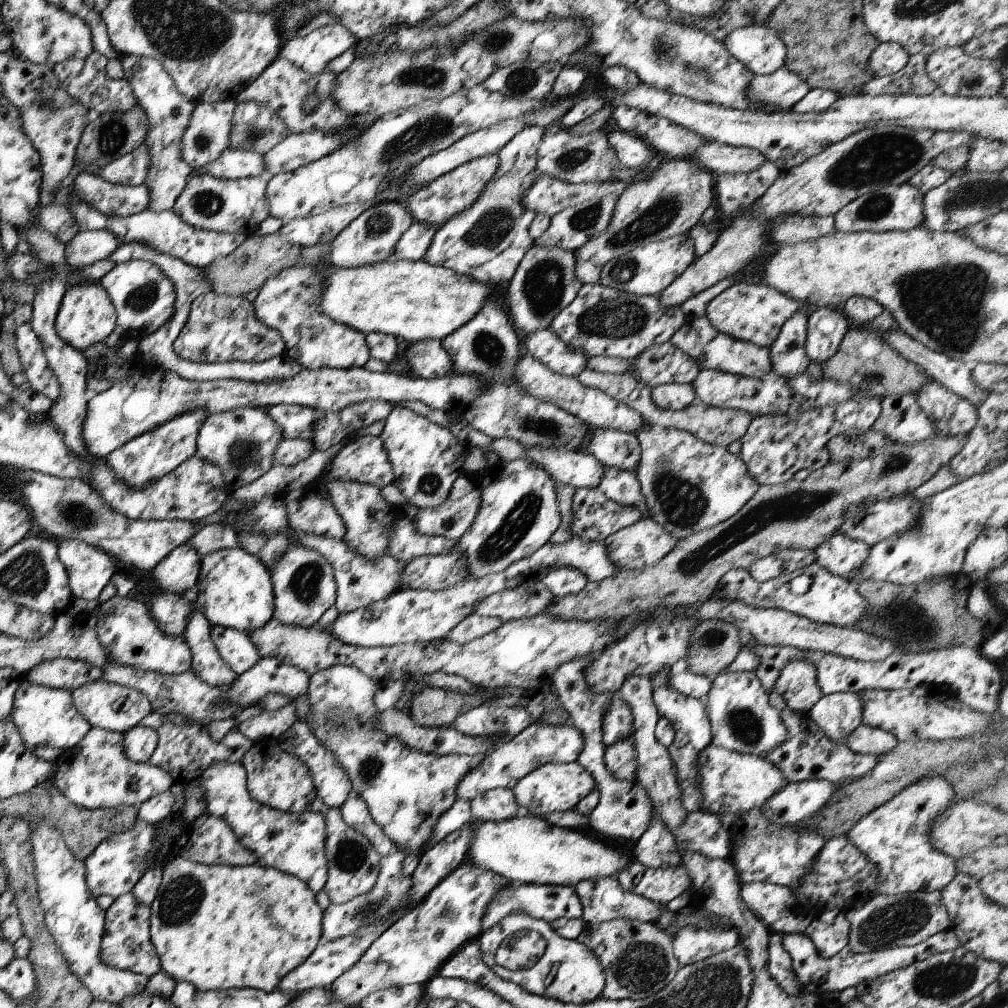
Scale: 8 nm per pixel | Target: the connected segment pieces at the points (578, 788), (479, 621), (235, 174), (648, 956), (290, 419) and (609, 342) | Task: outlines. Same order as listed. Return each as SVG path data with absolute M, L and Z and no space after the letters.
M577 761L572 763L549 763L536 768L522 780L511 791L514 794L516 804L526 808L531 816L544 817L552 812L565 812L575 809L584 796L588 796L594 786L594 778L588 770L584 770Z
M473 613L465 620L462 620L461 624L452 628L452 631L448 632L446 640L464 645L497 630L502 624L503 621L500 618L484 617Z
M227 149L214 162L196 168L190 172L189 178L196 174L210 174L218 179L242 179L247 177L267 178L264 155L258 152Z
M614 918L599 924L586 924L576 941L588 946L600 960L605 975L601 997L609 1000L646 999L668 986L681 968L673 954L672 938L652 922Z
M278 404L266 412L280 428L282 439L313 441L314 422L322 416L322 411L301 405Z
M587 283L583 284L572 303L552 320L549 329L568 346L572 346L576 350L584 350L584 354L588 357L634 360L634 358L640 358L642 352L646 352L648 348L671 341L672 336L688 321L680 307L656 306L658 302L660 302L658 294L637 296L633 293L614 290L614 288L599 283Z

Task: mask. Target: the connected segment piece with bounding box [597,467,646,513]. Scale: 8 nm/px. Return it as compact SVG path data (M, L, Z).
M606 468L597 489L608 500L614 500L617 504L625 506L639 506L646 513L644 496L634 472L620 468Z

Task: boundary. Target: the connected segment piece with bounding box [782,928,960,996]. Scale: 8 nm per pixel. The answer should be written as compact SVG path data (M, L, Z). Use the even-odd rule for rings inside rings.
M948 928L939 934L934 934L932 938L928 938L922 944L916 946L896 946L895 948L881 949L875 952L868 952L867 954L855 954L850 951L847 945L841 952L838 952L831 958L824 958L814 942L808 936L802 934L782 935L782 946L784 950L790 954L792 960L792 970L802 986L802 990L809 996L814 993L833 992L838 995L842 990L848 987L856 987L864 980L873 980L878 976L889 974L894 970L909 966L916 962L916 960L925 960L932 954L947 952L954 950L960 946L960 942L956 934Z

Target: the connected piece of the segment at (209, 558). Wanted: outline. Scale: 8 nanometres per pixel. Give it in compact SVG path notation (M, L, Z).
M240 548L218 550L202 557L195 606L212 626L232 628L252 634L266 626L275 610L274 590L268 568L262 560Z

